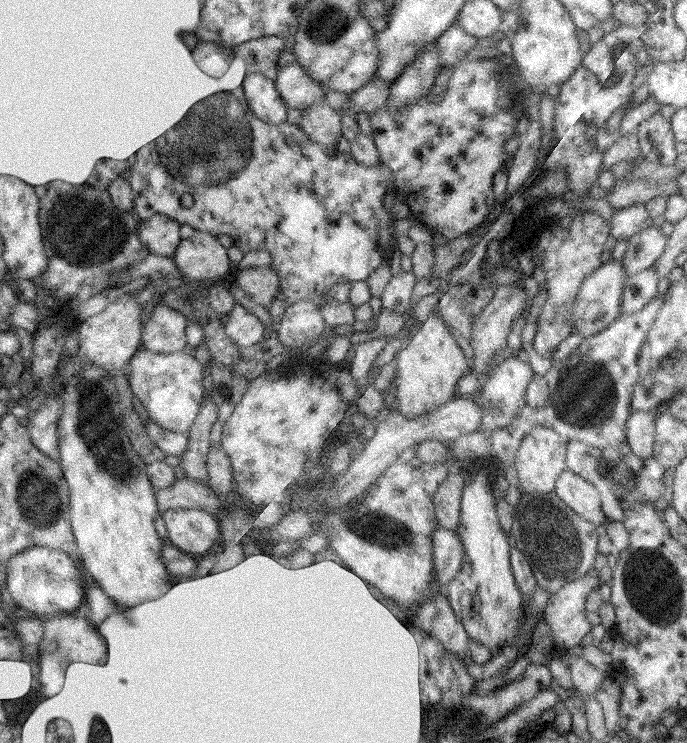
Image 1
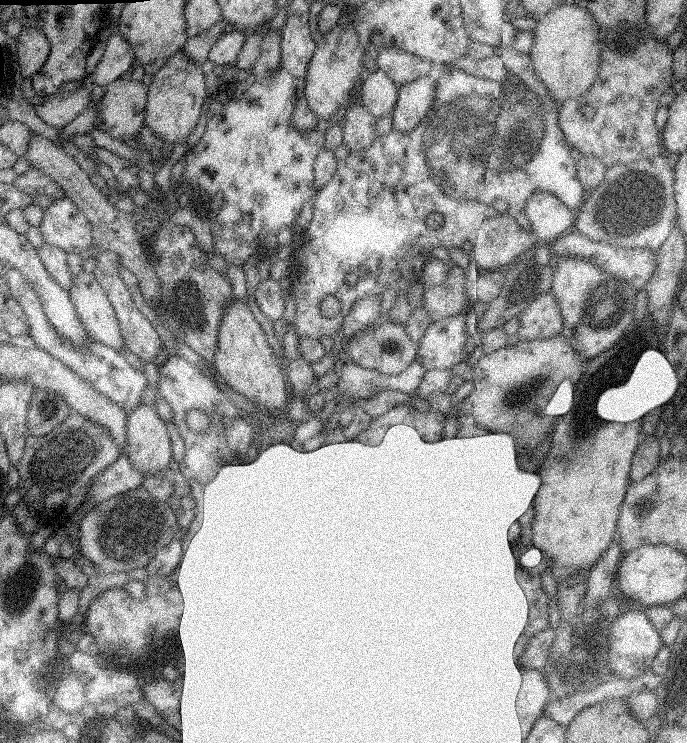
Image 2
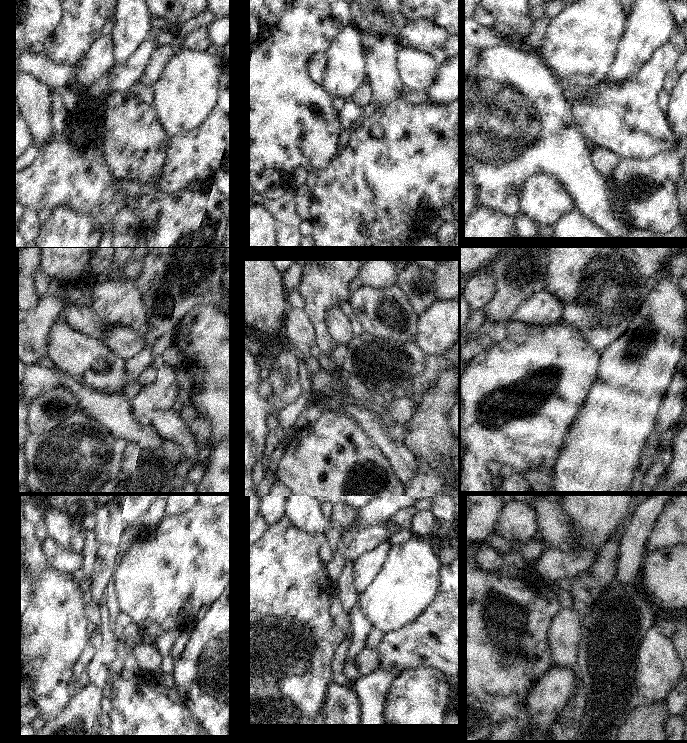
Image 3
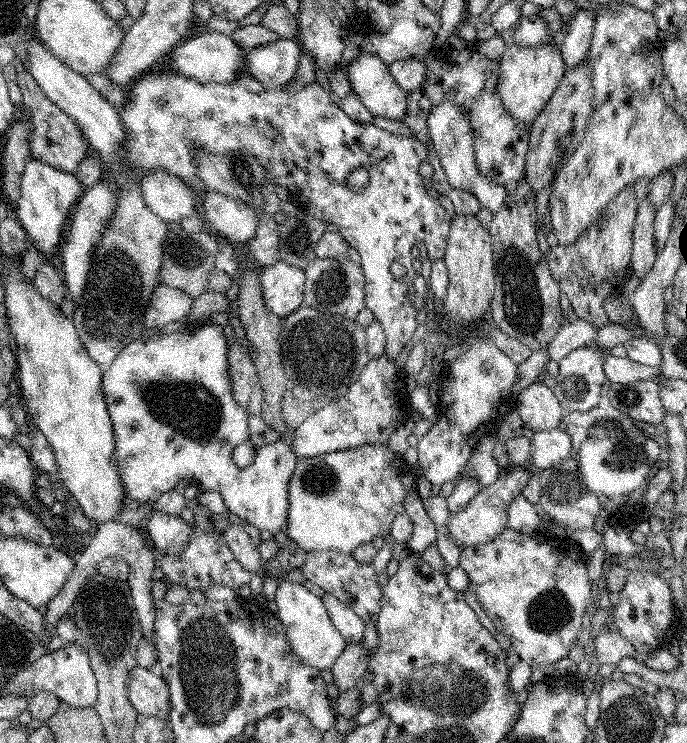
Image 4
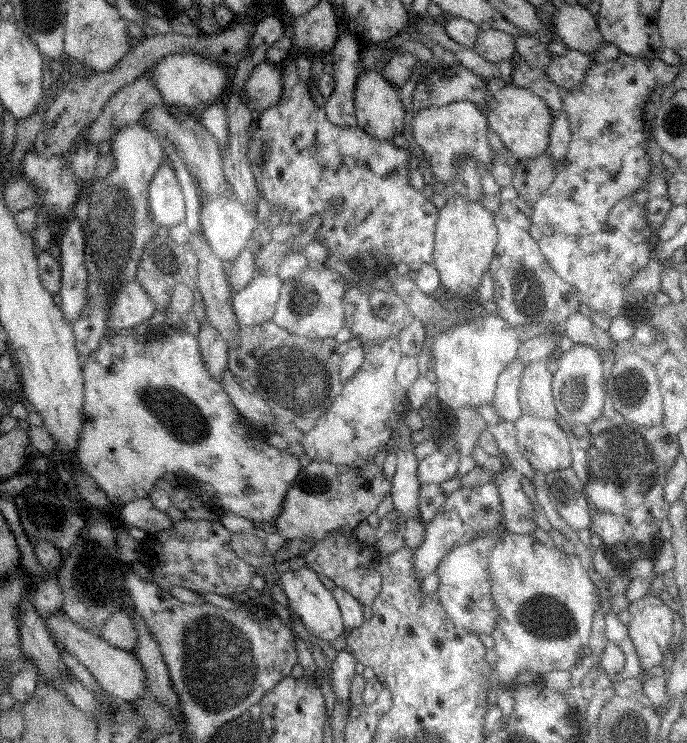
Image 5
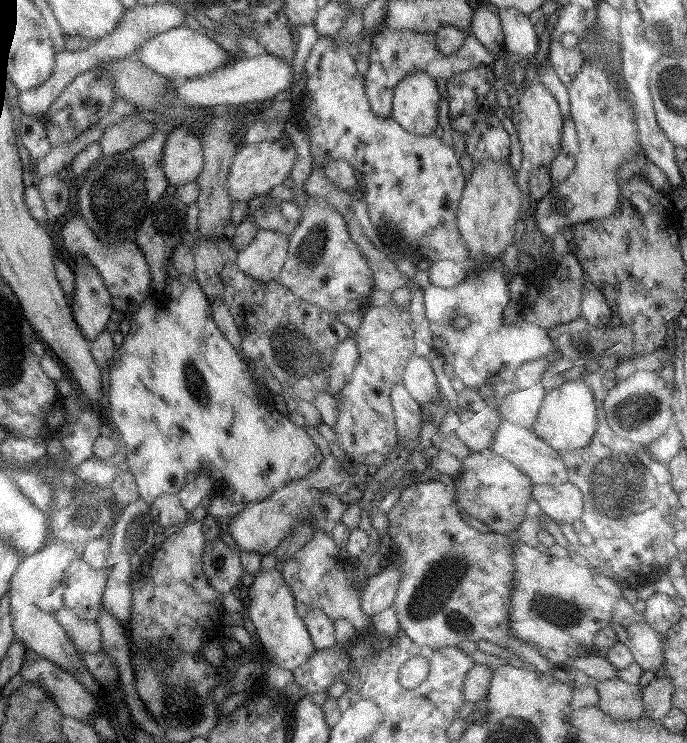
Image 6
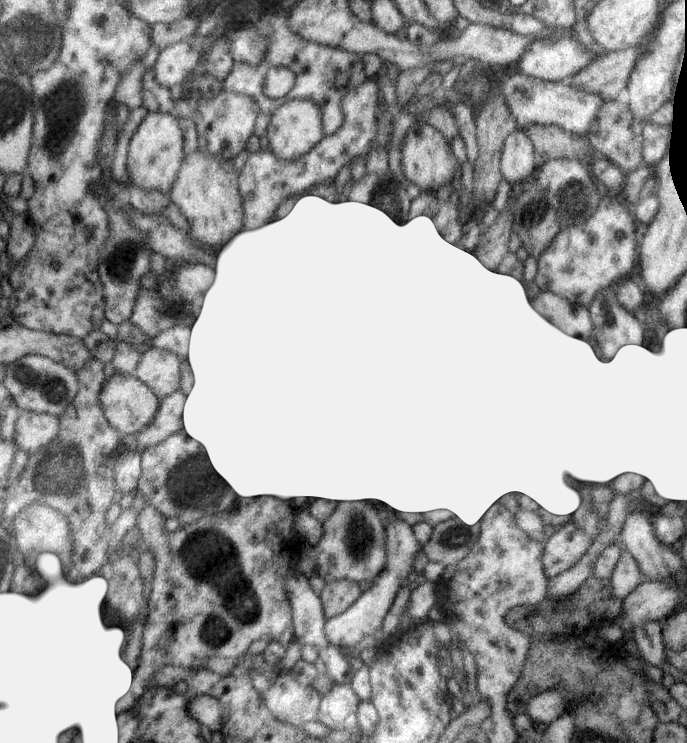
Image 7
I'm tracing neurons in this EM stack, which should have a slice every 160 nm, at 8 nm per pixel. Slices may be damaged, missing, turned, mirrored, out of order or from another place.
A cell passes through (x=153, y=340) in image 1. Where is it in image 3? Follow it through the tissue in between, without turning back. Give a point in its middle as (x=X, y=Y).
(x=540, y=308)

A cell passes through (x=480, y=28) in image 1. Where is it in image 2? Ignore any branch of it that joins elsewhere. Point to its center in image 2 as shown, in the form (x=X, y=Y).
(x=226, y=51)

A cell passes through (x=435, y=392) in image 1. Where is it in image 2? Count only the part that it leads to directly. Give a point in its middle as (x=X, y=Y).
(x=248, y=364)

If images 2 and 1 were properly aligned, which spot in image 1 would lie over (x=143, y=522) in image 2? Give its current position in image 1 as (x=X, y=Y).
(x=544, y=522)

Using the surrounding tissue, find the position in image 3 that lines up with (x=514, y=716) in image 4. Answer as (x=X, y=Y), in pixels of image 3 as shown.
(x=183, y=703)

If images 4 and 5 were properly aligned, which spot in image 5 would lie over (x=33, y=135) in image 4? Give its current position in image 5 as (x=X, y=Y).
(x=61, y=139)

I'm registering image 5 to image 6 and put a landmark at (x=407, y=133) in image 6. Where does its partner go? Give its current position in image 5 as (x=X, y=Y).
(x=377, y=148)

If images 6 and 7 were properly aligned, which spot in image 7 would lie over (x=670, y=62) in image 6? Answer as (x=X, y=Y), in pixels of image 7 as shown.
(x=12, y=77)

